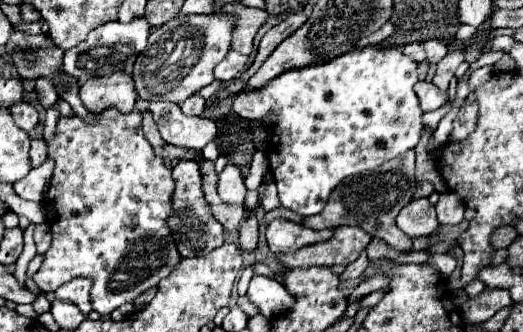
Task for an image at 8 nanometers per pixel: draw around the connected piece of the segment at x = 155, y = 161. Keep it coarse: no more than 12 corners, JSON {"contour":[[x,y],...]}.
{"contour":[[140,111],[60,115],[42,293],[110,315],[180,263]]}

